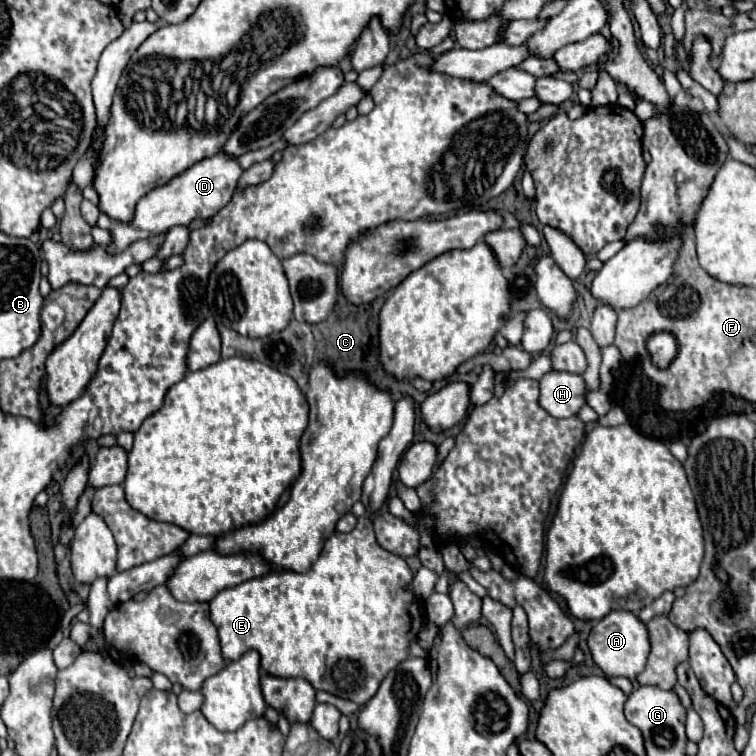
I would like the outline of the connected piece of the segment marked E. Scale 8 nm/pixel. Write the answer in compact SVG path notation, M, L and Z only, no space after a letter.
M361 516L349 532L333 532L313 566L299 574L293 570L269 572L261 578L247 580L239 586L221 590L211 602L211 620L219 630L225 660L237 660L247 650L261 654L261 668L267 674L283 678L305 678L315 690L325 690L359 706L367 704L377 692L389 670L409 658L409 644L421 630L419 598L405 590L413 580L407 562L381 548L373 534L369 516Z

